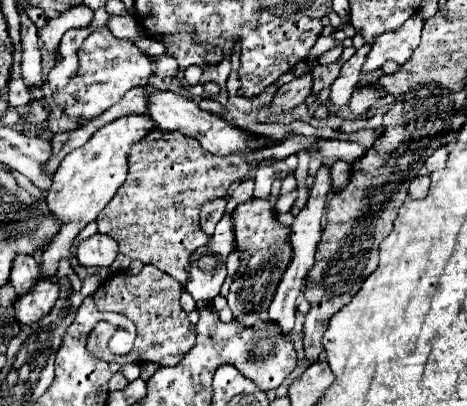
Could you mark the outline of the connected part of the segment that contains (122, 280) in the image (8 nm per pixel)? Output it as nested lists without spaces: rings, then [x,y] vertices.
[[[144,266],[140,274],[118,272],[100,284],[100,288],[92,294],[98,310],[124,314],[138,328],[132,352],[116,356],[114,362],[124,366],[148,360],[156,362],[158,366],[174,366],[182,360],[182,356],[194,346],[196,328],[188,322],[188,314],[180,306],[180,294],[182,286],[166,272],[160,272],[156,266]]]

